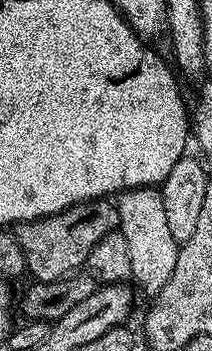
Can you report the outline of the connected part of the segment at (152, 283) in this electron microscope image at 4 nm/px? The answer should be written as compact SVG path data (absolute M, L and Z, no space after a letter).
M156 187L127 189L124 193L119 194L115 207L120 220L118 232L125 237L127 250L130 253L131 280L136 281L135 288L137 290L139 290L138 288L145 289L148 295L155 295L160 292L162 287L166 287L166 279L170 279L170 275L174 275L174 263L178 263L181 246L181 242L176 241L174 235L170 235L163 192Z

